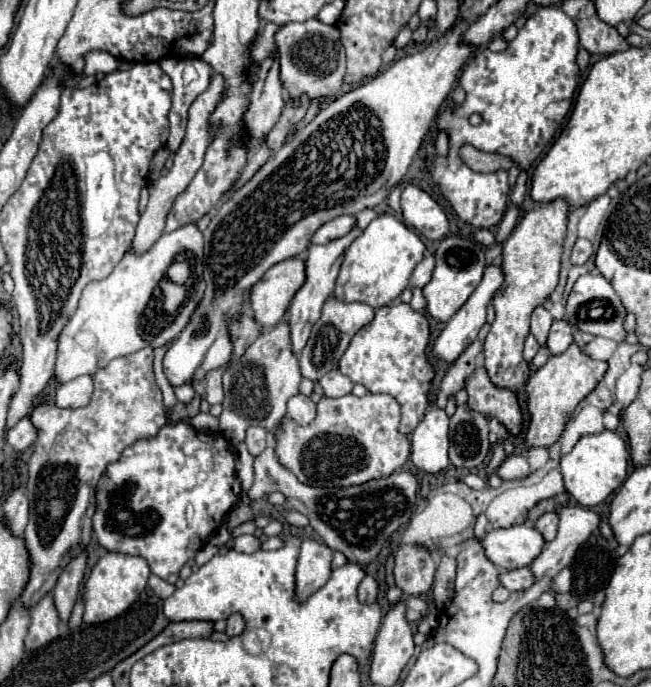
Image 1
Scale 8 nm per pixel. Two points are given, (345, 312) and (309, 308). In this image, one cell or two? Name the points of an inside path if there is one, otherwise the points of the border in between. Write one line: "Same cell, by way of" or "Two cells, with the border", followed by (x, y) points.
Two cells, with the border (299, 354), (306, 346), (311, 328), (321, 317), (324, 303), (332, 297)

